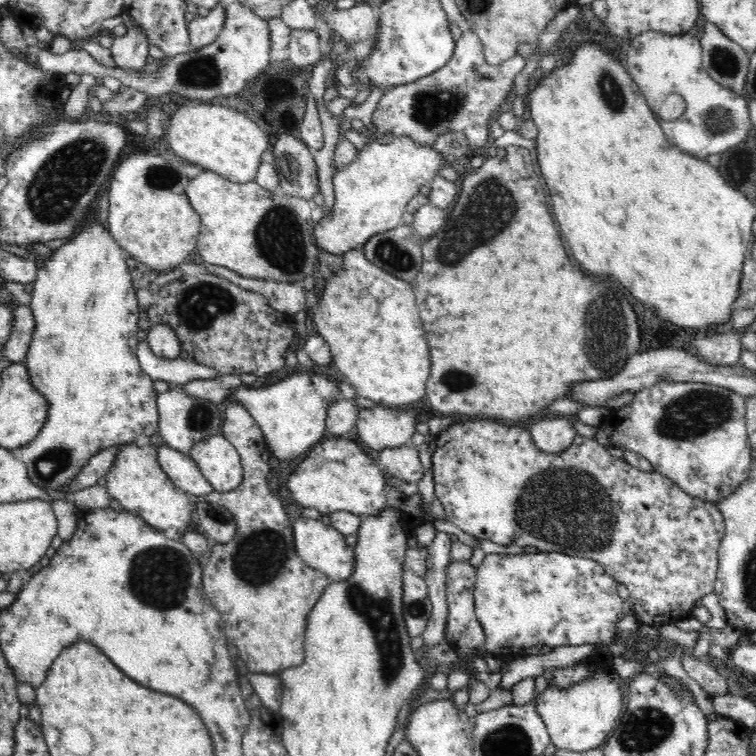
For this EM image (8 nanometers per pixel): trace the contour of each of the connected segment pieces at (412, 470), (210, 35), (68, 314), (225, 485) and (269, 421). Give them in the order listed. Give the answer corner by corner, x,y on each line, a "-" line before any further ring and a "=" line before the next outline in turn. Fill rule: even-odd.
411,444
398,446
398,448
384,448
382,452
374,455
380,466
390,472
394,478
404,482
418,484
422,480
422,463
418,450
=
216,5
196,16
188,25
188,35
190,35
190,50
196,50
209,46
216,41
222,26
226,22
226,7
=
95,206
89,220
76,234
54,251
50,260
40,263
37,280
30,292
34,332
23,364
26,364
34,389
46,398
48,416
38,436
12,452
26,465
30,480
44,490
64,488
96,452
145,441
159,431
157,392
136,356
139,305
124,252
110,229
100,221
=
223,435
208,436
190,448
188,454
208,479
214,491
228,492
238,488
243,480
240,455
=
302,372
260,390
248,390
246,386
234,388
229,400
248,409
258,427
262,429
270,456
282,462
306,454
314,444
324,439
328,404
340,394
336,380
339,380
336,376
333,378

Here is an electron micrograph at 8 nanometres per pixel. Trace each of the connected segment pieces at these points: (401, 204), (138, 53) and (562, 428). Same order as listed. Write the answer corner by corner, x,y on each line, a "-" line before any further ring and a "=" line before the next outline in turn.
407,136
394,137
394,140
390,142
389,145
382,145
376,142
368,143
358,153
358,156
354,162
347,164
344,166
344,168
341,168
339,171
337,170
334,173
332,177
333,188
335,192
333,213
331,215
327,215
326,210
324,210
325,215
323,216
323,219
320,222
314,222
314,230
312,230
312,233
314,233
315,244
317,244
317,247
320,250
324,250
325,252
334,254
335,256
343,256
346,252
354,250
354,248
363,247
364,244
366,244
368,240
371,240
375,235
392,230
398,225
404,224
402,216
404,216
404,212
406,212
406,206
408,206
408,202
410,202
410,200
412,200
412,198
414,198
414,196
420,192
420,188
422,188
422,186
426,186
426,184
430,183
430,180
434,180
436,176
439,176
438,174
440,174
440,168
442,168
444,164
446,164
444,156
442,156
441,153
438,153
438,151
432,147
432,144
424,145
422,143
415,143
412,141
412,139
410,139
410,137
=
122,14
122,18
124,18
123,24
126,24
127,33
120,37
115,36
110,48
115,66
140,70
144,68
148,58
149,41
147,36
136,28
130,16
=
538,418
527,425
535,445
542,452
564,452
572,446
572,440
578,435
574,429
573,418

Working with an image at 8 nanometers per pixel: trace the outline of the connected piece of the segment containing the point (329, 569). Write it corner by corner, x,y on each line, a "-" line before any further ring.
296,518
292,524
294,533
294,549
298,557
310,568
323,572
331,581
348,580
354,572
354,549
345,535
332,525
322,524
321,520
312,518

